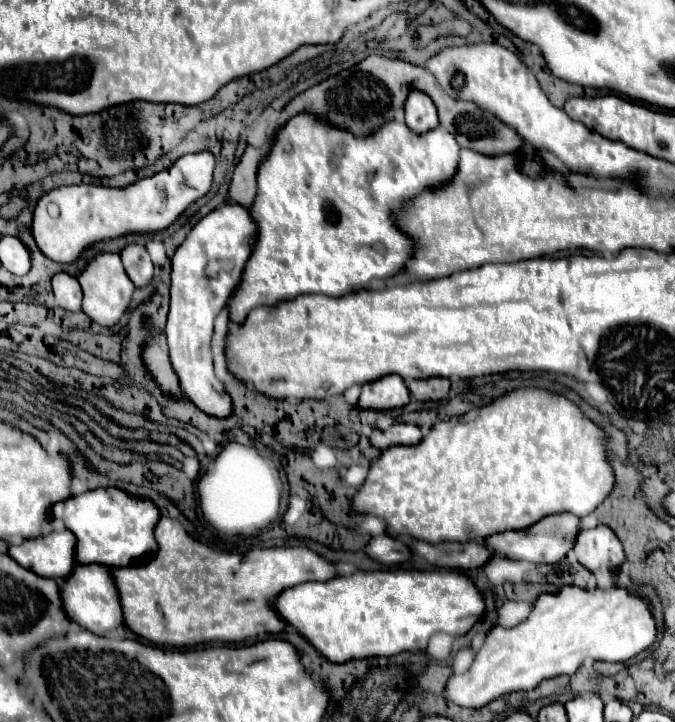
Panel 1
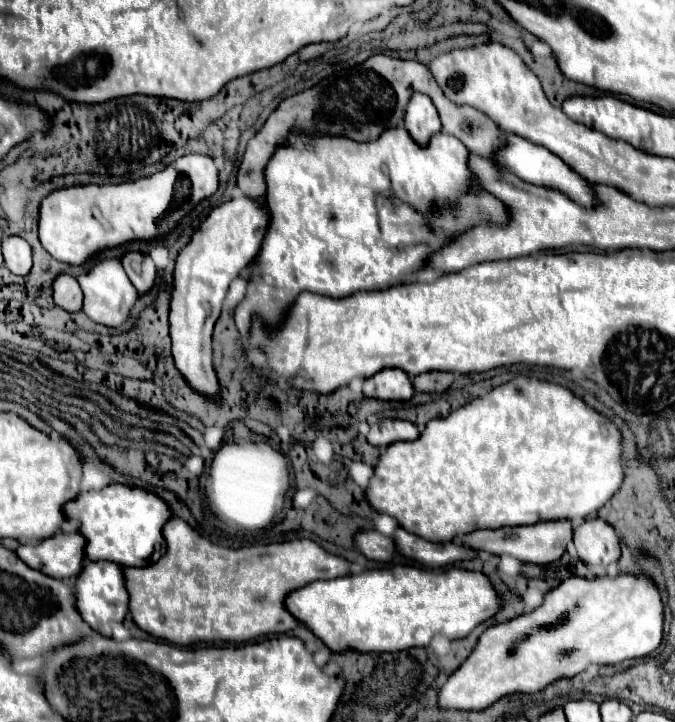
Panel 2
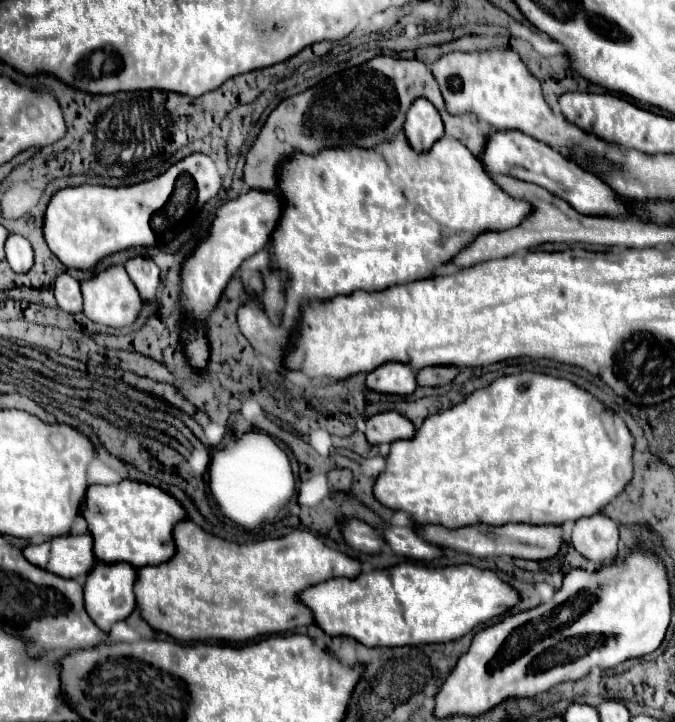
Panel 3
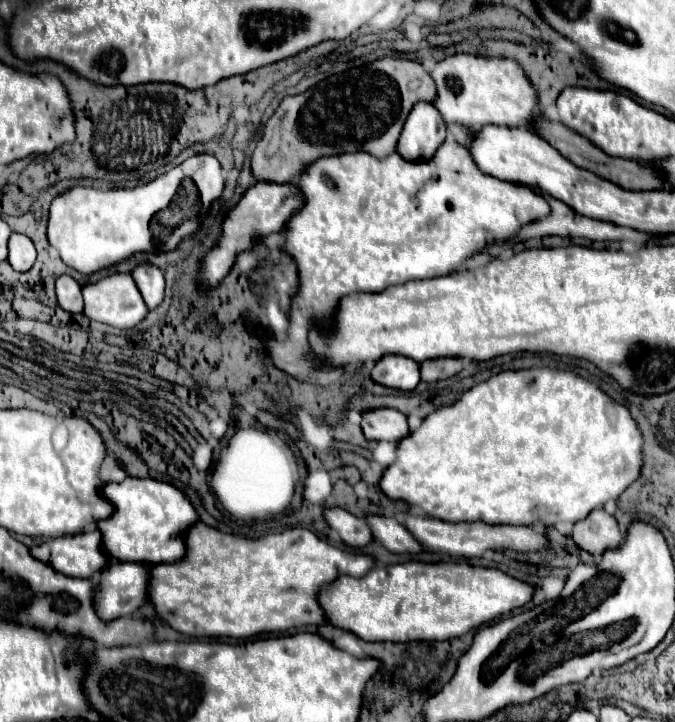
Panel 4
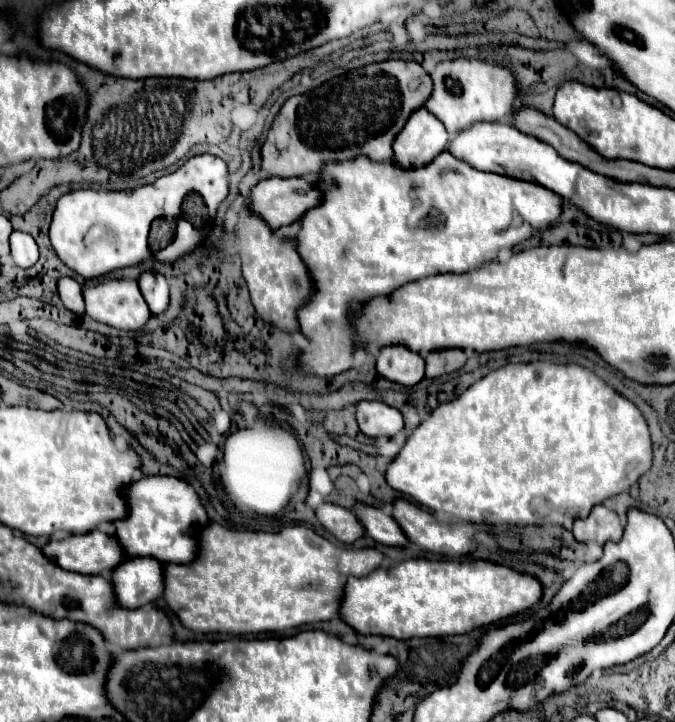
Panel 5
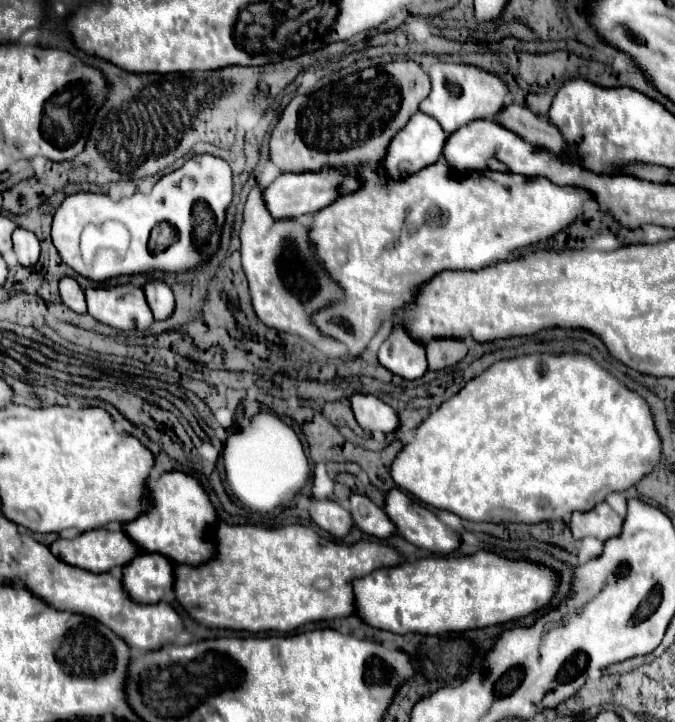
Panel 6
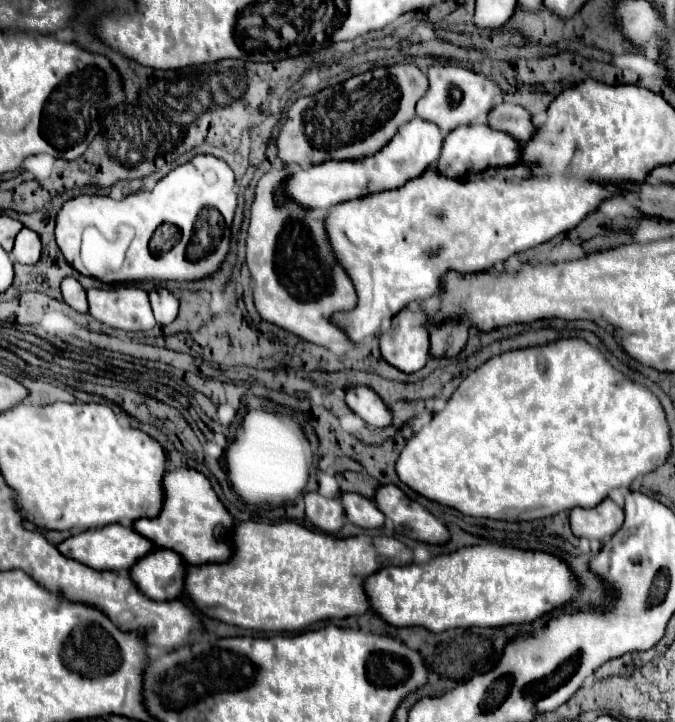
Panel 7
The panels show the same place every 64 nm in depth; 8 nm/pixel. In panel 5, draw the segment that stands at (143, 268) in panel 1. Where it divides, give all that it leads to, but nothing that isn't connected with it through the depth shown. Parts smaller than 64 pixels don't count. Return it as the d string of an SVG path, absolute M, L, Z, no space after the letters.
M146 272L138 278L138 286L140 286L142 296L154 316L166 312L166 308L170 304L170 288L162 274Z

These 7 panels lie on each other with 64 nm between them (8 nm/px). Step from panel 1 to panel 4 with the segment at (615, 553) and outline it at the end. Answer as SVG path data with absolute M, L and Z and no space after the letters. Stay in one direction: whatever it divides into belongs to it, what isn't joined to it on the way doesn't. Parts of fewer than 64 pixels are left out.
M596 508L590 512L586 520L580 520L574 524L574 542L592 554L602 554L608 548L616 548L622 542L622 532L618 528L618 522L612 514L608 514L604 508Z

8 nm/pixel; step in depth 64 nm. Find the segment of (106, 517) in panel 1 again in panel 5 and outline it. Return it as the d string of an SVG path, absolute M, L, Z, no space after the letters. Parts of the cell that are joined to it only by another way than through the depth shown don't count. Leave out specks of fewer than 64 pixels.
M142 476L126 488L128 518L116 520L116 536L128 558L152 556L162 564L188 564L196 558L196 530L208 524L206 510L190 482L176 476Z

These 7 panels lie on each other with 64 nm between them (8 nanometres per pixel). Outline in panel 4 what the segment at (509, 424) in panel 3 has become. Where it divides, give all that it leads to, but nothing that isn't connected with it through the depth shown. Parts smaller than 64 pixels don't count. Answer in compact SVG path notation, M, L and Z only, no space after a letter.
M530 368L530 370L504 370L468 392L450 404L442 406L430 416L426 416L424 424L400 440L398 458L390 464L380 480L380 488L390 498L406 500L412 506L422 508L426 514L436 516L448 522L488 522L488 524L528 524L528 526L556 526L560 522L578 522L584 520L594 508L604 506L608 500L618 500L618 496L640 476L640 468L644 464L642 452L644 436L638 422L632 418L630 410L616 400L612 400L604 390L600 390L594 382L582 378L576 372L568 370L552 370L552 368Z

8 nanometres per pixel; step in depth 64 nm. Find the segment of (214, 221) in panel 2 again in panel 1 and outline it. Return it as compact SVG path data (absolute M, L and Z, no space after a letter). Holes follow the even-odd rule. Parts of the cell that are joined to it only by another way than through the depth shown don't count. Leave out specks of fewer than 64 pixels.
M224 204L224 208L212 210L204 216L192 232L186 236L182 246L172 258L172 292L170 292L170 314L168 314L168 346L170 362L180 378L182 392L206 414L224 418L232 410L230 396L224 384L214 376L210 338L214 318L222 306L230 300L234 288L240 282L244 266L258 240L256 220L252 220L250 208L242 204ZM176 342L176 358L174 358Z

